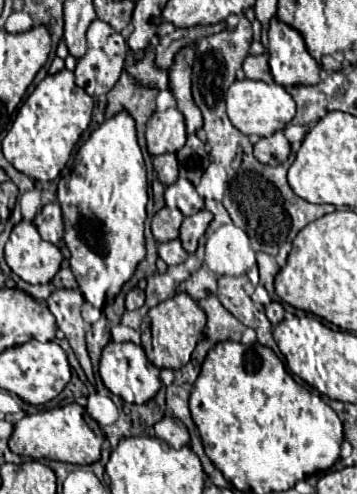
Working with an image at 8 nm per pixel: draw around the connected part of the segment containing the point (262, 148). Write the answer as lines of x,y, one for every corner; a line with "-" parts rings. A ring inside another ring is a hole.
283,131
273,133
271,137
263,137
255,143
255,157
265,165
279,165
289,157
289,141

